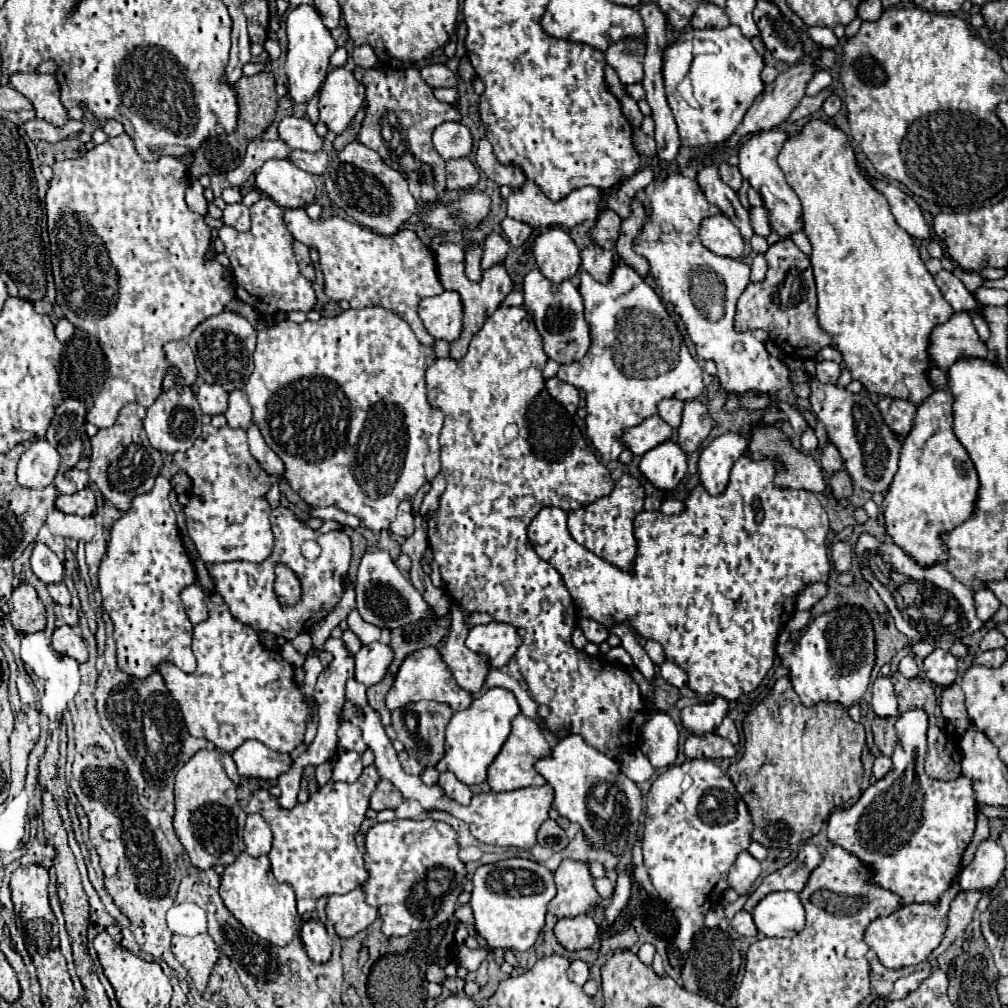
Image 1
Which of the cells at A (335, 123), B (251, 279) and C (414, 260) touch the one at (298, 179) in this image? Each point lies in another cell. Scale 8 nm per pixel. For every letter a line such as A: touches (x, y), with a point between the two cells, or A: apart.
A: apart
B: touches (273, 200)
C: touches (294, 207)

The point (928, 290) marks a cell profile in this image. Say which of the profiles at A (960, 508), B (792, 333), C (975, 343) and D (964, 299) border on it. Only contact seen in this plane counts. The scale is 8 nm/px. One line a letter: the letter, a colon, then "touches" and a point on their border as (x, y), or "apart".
A: touches (927, 398)
B: touches (817, 303)
C: touches (928, 349)
D: touches (943, 294)

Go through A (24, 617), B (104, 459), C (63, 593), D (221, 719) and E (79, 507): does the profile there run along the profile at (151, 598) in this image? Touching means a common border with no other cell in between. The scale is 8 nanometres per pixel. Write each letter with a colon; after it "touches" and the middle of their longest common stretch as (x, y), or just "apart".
A: apart
B: touches (141, 494)
C: apart
D: touches (176, 664)
E: apart

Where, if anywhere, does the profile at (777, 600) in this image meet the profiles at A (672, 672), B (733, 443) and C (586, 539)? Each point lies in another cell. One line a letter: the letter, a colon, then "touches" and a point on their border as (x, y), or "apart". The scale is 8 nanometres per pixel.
A: touches (682, 668)
B: touches (727, 484)
C: touches (600, 556)

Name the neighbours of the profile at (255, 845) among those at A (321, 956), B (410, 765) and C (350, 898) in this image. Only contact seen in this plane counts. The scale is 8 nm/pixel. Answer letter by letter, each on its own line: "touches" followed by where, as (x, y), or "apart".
A: apart
B: apart
C: apart

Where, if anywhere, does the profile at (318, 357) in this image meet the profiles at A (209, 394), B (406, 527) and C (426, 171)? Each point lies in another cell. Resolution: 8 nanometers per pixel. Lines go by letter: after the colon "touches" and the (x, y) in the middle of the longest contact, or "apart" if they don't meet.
A: apart
B: touches (396, 512)
C: apart

